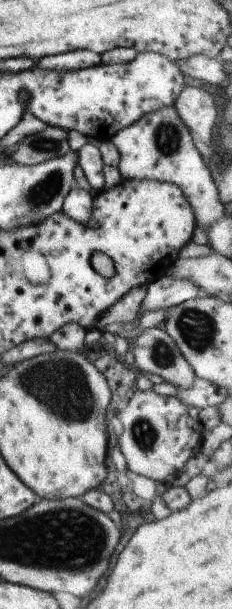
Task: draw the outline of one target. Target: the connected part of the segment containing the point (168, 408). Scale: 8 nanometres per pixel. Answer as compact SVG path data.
M136 390L118 413L118 419L123 426L118 445L129 471L159 481L166 487L171 486L187 459L200 449L203 427L198 419L189 416L187 408L175 396L162 396L153 390Z

